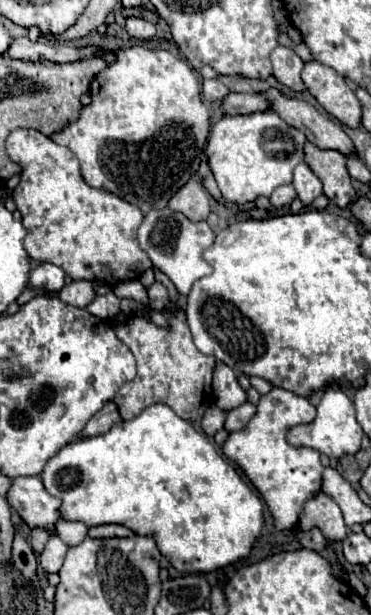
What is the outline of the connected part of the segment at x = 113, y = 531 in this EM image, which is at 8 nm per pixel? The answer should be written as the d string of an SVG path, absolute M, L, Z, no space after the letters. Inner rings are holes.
M96 525L96 527L90 527L88 535L96 537L96 539L104 539L104 537L134 537L134 533L124 525Z

